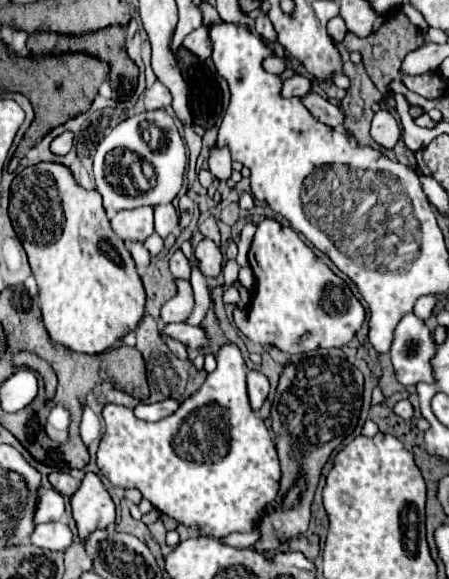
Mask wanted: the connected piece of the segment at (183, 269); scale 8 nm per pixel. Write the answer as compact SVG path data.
M178 249L172 257L170 257L170 271L174 277L182 277L182 279L190 279L190 263L184 257L184 253Z

